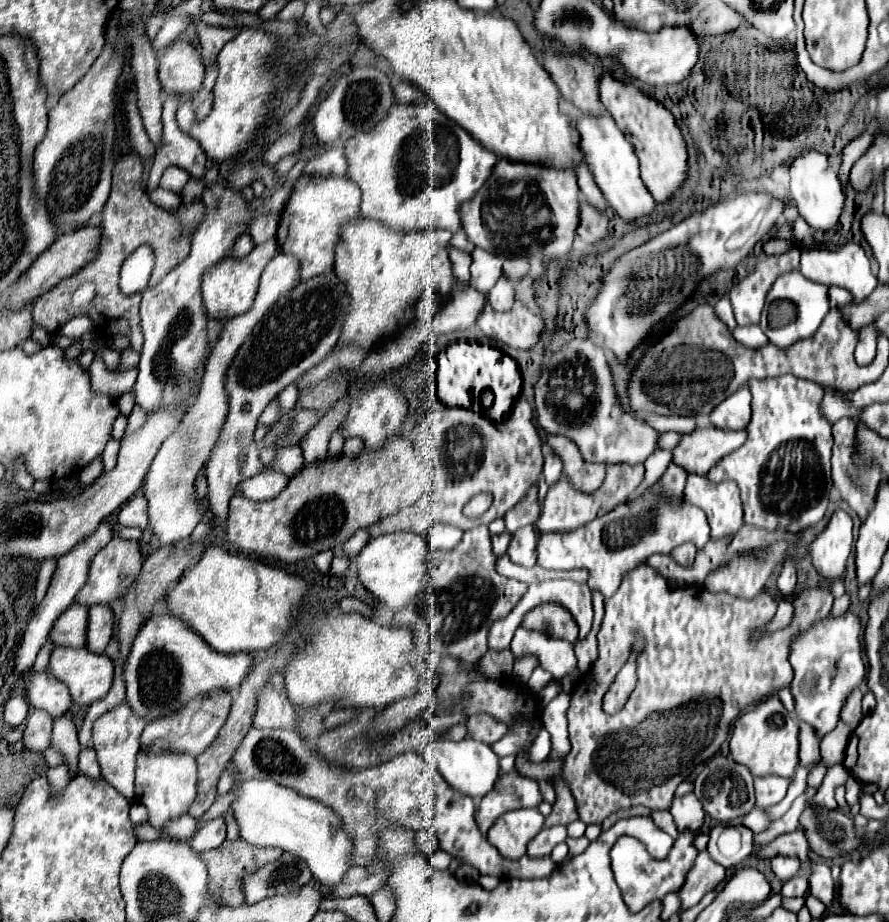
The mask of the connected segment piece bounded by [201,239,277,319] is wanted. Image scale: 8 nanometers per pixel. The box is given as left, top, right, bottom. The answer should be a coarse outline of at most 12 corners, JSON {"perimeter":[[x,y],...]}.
{"perimeter":[[275,239],[227,255],[201,281],[211,317],[249,311]]}

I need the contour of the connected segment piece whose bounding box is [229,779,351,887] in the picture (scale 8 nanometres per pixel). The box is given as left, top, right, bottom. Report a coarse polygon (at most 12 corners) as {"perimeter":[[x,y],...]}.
{"perimeter":[[267,779],[237,781],[243,841],[305,859],[335,887],[351,839],[329,807]]}

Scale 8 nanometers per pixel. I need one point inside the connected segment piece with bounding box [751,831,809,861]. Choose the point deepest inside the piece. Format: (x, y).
(793, 843)

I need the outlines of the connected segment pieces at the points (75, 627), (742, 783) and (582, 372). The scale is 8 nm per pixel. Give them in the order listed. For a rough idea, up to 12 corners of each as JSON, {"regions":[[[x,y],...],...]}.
{"regions":[[[73,603],[53,625],[49,639],[83,647],[87,607]],[[715,755],[695,777],[703,811],[735,821],[755,805],[745,765]],[[573,339],[535,415],[587,463],[643,463],[657,431],[615,395],[601,347]]]}

